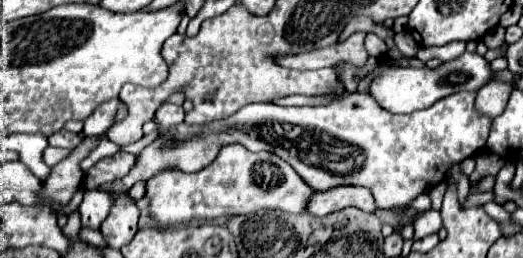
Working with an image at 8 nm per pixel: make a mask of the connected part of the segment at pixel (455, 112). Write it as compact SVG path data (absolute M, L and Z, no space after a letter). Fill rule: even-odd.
M361 92L325 106L247 104L225 120L203 126L187 126L183 122L169 134L159 136L137 156L137 164L123 178L123 184L131 188L135 182L149 180L165 168L197 172L213 162L223 144L239 142L251 152L269 150L281 156L289 166L297 168L297 174L313 190L329 190L341 184L365 186L373 192L377 208L401 210L415 196L445 180L449 164L461 162L485 148L491 118L479 116L473 110L473 100L475 92L457 92L431 108L401 116L385 112L373 96ZM285 126L297 126L297 134L303 126L303 132L291 138Z

